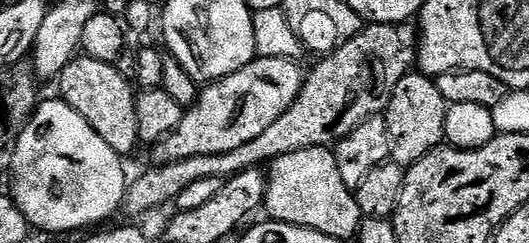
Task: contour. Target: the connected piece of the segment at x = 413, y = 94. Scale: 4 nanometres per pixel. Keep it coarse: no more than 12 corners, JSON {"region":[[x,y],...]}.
{"region":[[408,72],[385,110],[390,160],[410,167],[445,141],[432,78]]}

